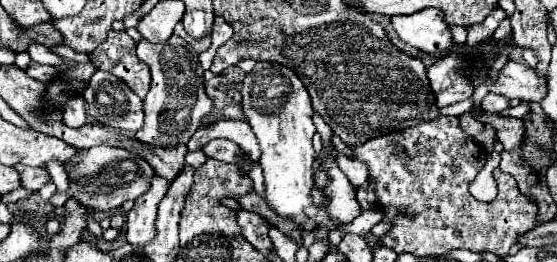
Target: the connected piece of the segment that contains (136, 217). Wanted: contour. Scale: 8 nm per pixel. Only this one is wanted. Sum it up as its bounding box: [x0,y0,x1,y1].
[127,174,167,246]

